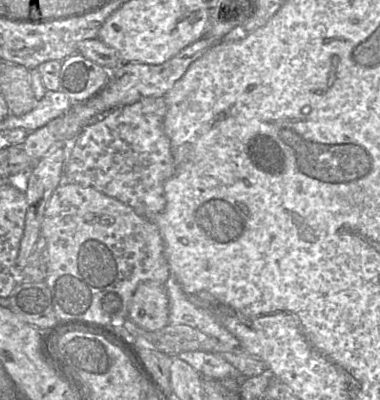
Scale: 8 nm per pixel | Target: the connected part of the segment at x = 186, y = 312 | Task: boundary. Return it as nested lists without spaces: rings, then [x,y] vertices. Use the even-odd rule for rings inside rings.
[[[170,274],[165,289],[169,301],[169,324],[188,325],[218,339],[225,346],[240,347],[238,339],[218,321],[213,313],[196,306],[188,299],[174,275]]]

